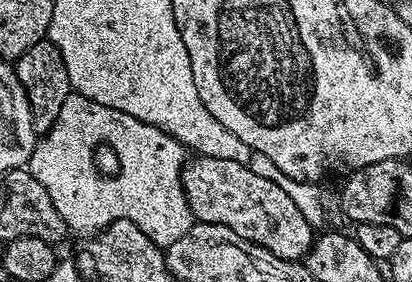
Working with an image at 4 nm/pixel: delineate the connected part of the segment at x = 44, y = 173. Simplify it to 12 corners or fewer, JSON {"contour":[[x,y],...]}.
{"contour":[[67,95],[29,173],[68,228],[128,219],[165,249],[197,221],[185,148],[135,123],[106,183],[125,116]]}

